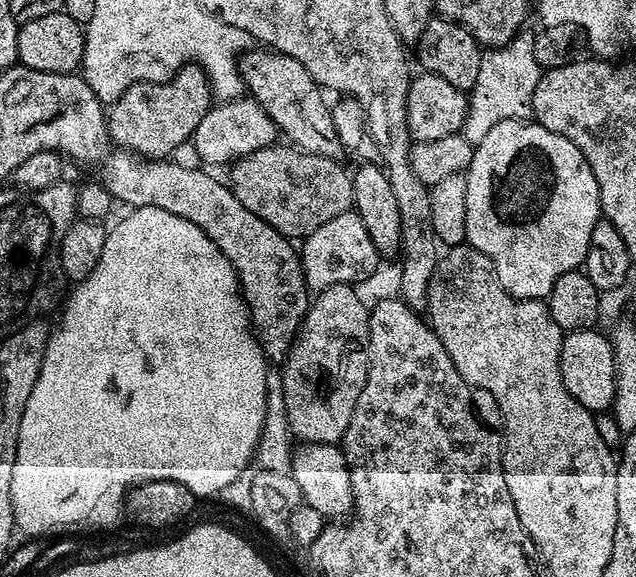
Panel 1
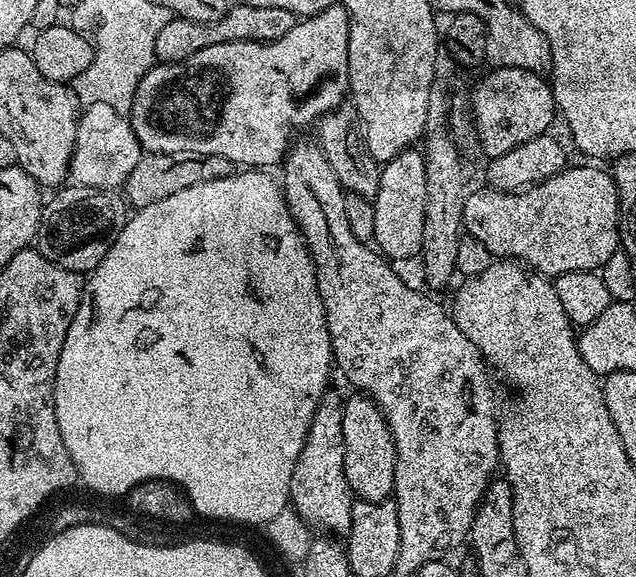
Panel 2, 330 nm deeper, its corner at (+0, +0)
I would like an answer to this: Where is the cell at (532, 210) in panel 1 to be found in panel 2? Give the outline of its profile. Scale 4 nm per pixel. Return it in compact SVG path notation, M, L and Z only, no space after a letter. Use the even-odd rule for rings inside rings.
M565 167L564 171L546 178L532 188L525 188L522 192L500 192L491 186L484 186L481 192L469 191L464 197L463 231L469 236L478 238L478 242L482 242L482 246L486 246L486 250L492 253L493 257L519 260L549 278L555 278L567 272L595 272L603 268L606 258L610 258L610 254L614 254L618 250L620 242L620 195L616 189L616 184L612 180L611 171L604 169L603 172L600 168L572 167Z

